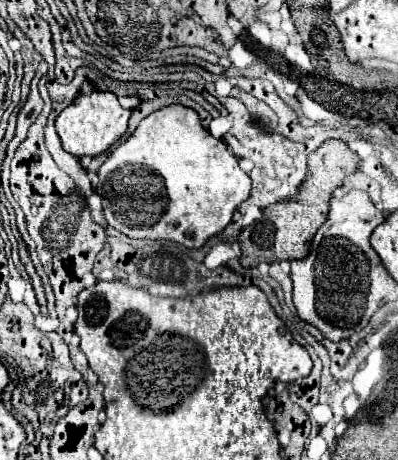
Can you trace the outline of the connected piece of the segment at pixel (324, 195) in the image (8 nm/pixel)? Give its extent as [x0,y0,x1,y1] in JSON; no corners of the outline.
[238,148,360,268]

